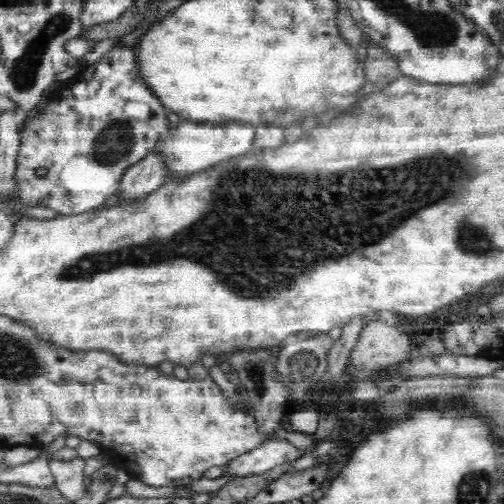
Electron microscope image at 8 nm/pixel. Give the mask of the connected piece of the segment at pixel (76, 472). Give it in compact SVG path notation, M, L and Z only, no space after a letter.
M75 458L73 460L52 460L48 462L53 482L62 493L64 499L75 503L86 494L85 467L86 460Z

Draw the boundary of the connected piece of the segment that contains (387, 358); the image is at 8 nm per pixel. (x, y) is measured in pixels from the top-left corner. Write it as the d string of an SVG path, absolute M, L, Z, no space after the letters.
M385 320L372 321L362 331L353 353L351 362L364 369L382 369L406 359L415 352L412 338L402 332L400 325L388 326Z

